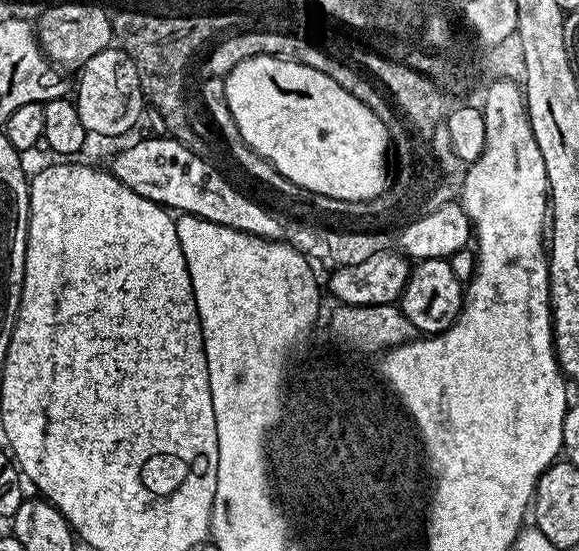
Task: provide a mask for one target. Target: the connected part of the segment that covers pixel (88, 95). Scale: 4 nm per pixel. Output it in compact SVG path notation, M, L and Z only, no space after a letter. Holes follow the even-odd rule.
M111 45L85 61L79 70L78 89L74 102L87 134L118 137L139 122L144 105L142 76L135 61L119 46ZM142 109L142 110L141 110ZM139 115L139 117L138 117Z

